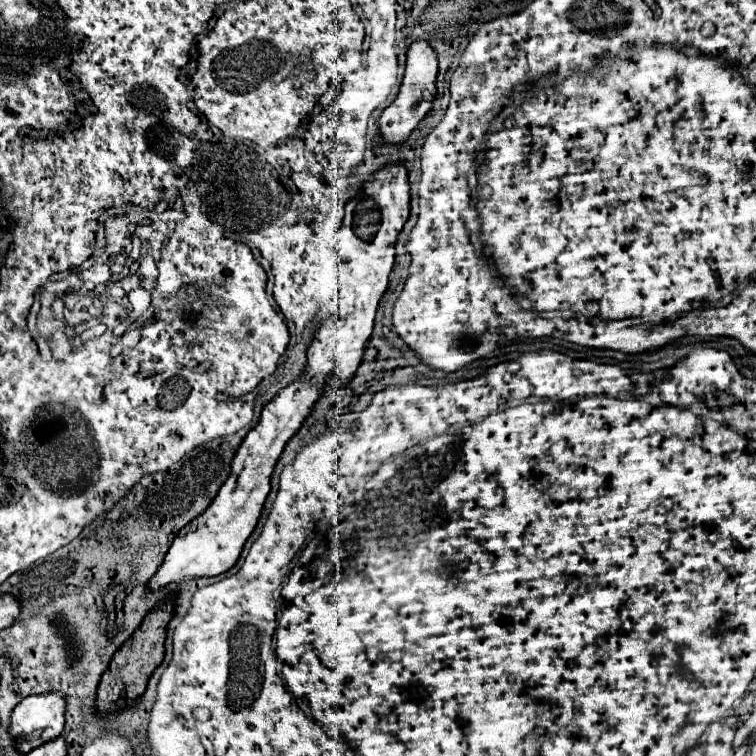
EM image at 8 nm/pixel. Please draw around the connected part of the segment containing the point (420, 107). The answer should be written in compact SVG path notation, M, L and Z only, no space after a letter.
M418 40L412 42L408 48L408 60L406 60L406 72L404 72L404 80L400 84L400 92L396 96L396 100L382 112L378 126L380 126L380 134L384 138L386 144L396 146L408 140L408 136L412 134L412 130L424 120L424 116L432 110L432 102L436 98L436 74L438 74L438 60L436 60L436 52L430 48L428 42Z

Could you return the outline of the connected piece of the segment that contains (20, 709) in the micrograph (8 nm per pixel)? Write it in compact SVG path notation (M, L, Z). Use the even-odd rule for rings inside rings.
M60 692L24 698L10 716L10 738L18 738L18 752L30 750L58 738L64 728L64 698Z

